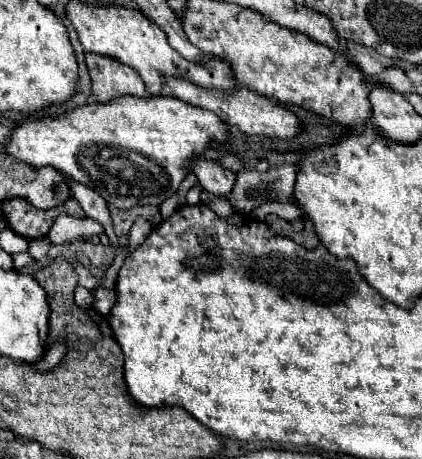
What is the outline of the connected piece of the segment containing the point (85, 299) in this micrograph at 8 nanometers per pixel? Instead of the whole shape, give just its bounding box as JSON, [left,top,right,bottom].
[74,286,93,309]

